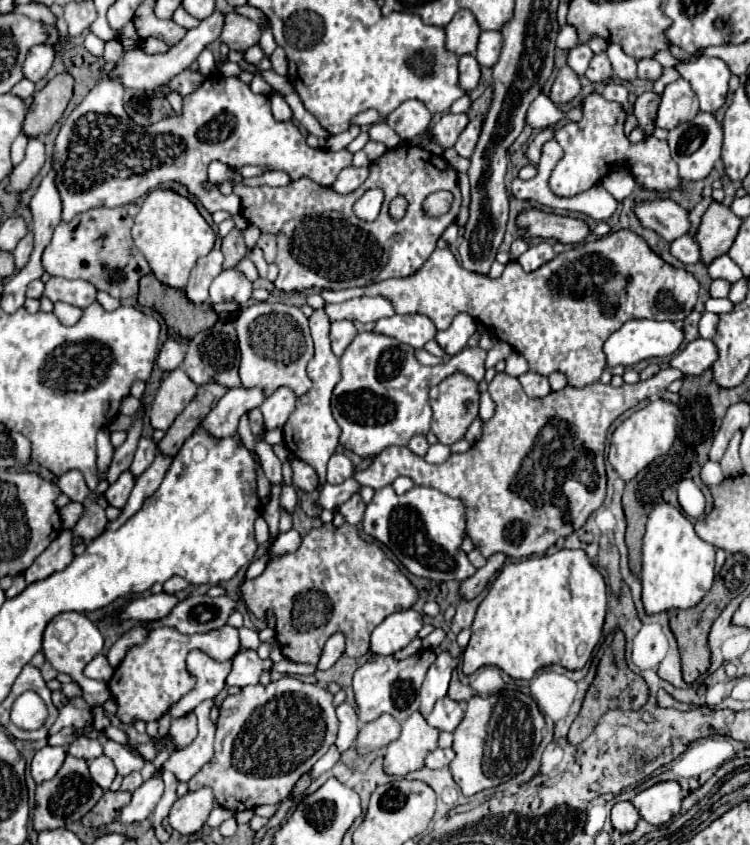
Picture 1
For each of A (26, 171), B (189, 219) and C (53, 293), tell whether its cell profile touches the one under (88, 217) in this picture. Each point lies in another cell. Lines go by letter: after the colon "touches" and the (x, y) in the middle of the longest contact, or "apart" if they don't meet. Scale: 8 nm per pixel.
A: apart
B: touches (137, 247)
C: touches (76, 278)

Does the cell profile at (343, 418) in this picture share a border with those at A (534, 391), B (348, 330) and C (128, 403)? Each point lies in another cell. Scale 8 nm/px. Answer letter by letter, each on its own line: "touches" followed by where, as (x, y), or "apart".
A: apart
B: touches (349, 343)
C: apart

